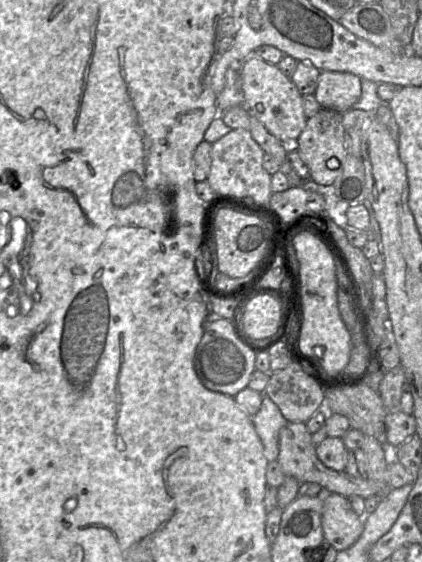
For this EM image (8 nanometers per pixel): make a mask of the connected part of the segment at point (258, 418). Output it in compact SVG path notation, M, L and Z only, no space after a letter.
M263 395L260 409L252 416L252 422L263 445L267 462L277 460L279 432L288 421L283 417L277 405L268 396Z

